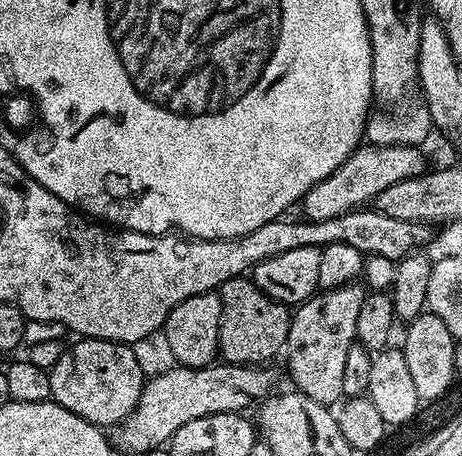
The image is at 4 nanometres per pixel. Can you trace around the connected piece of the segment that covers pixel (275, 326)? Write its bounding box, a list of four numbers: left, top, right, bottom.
[217,276,291,365]

